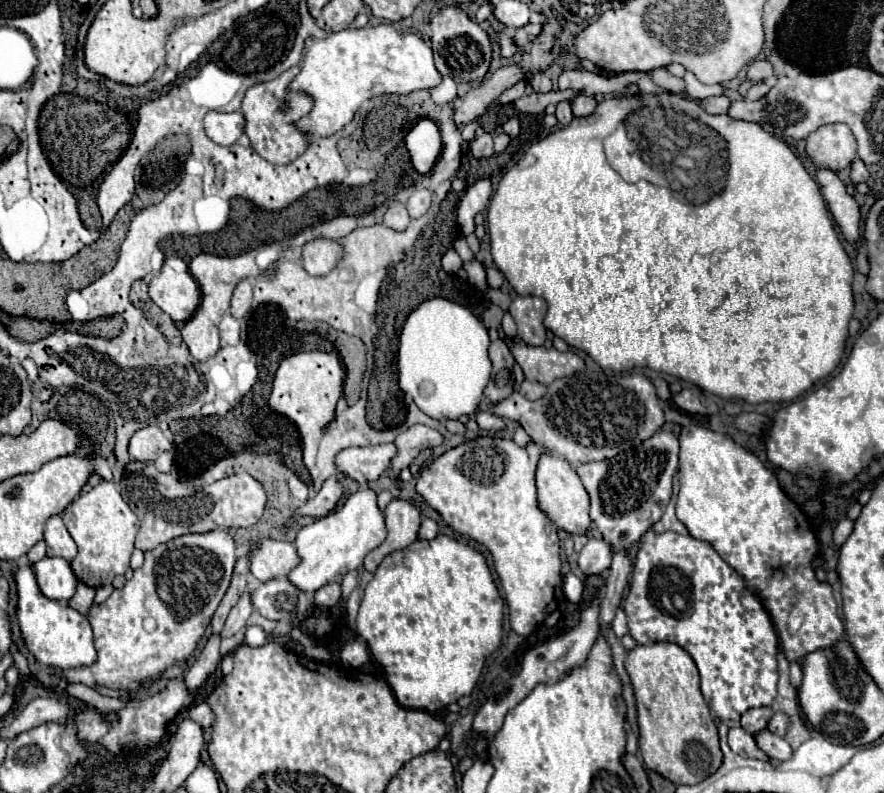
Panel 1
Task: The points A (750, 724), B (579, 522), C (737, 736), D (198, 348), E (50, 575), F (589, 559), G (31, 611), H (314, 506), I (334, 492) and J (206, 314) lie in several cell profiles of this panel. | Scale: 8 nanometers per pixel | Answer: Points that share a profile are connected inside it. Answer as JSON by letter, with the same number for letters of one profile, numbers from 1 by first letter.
{"A":1,"B":2,"C":3,"D":4,"E":5,"F":6,"G":7,"H":8,"I":8,"J":4}

